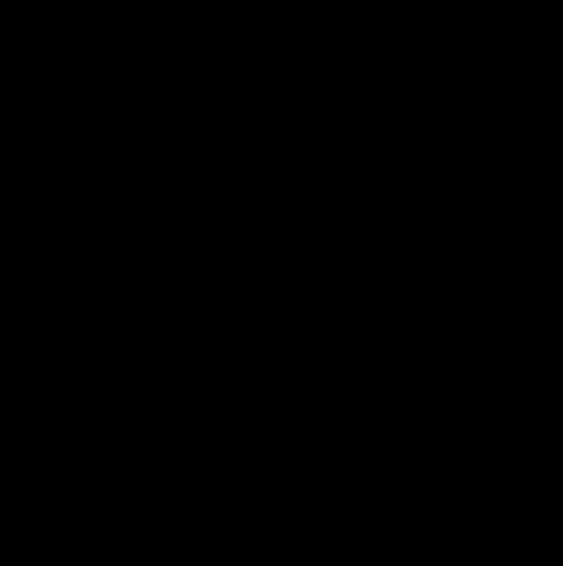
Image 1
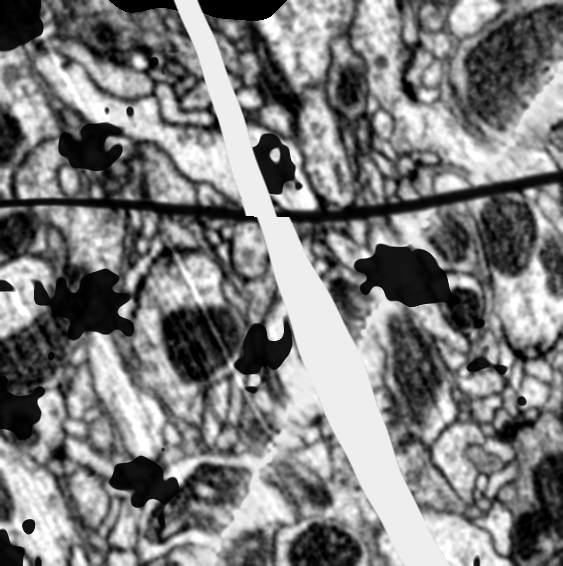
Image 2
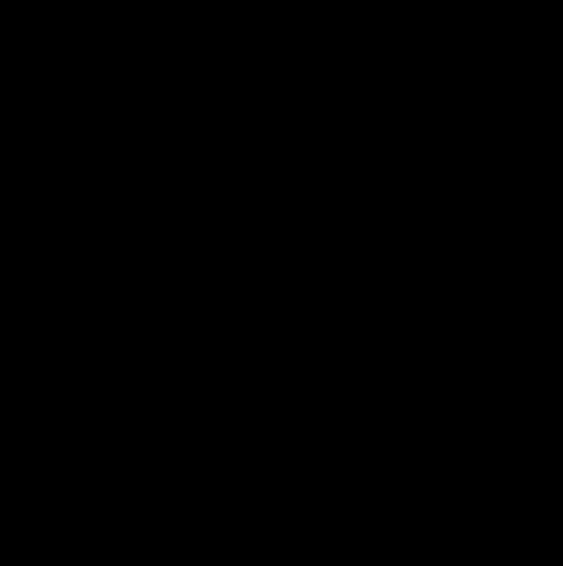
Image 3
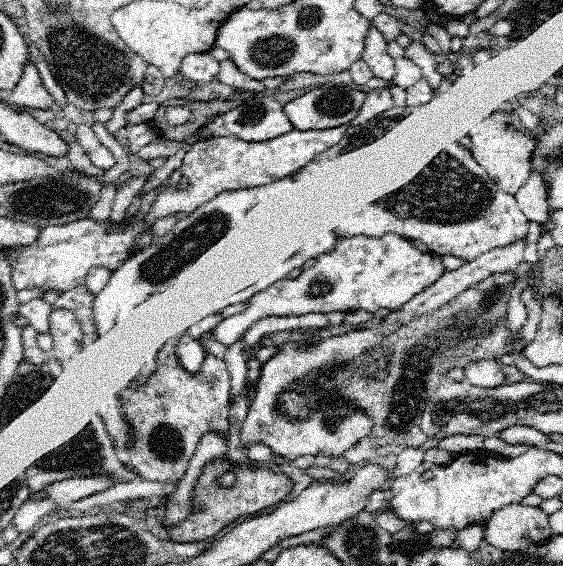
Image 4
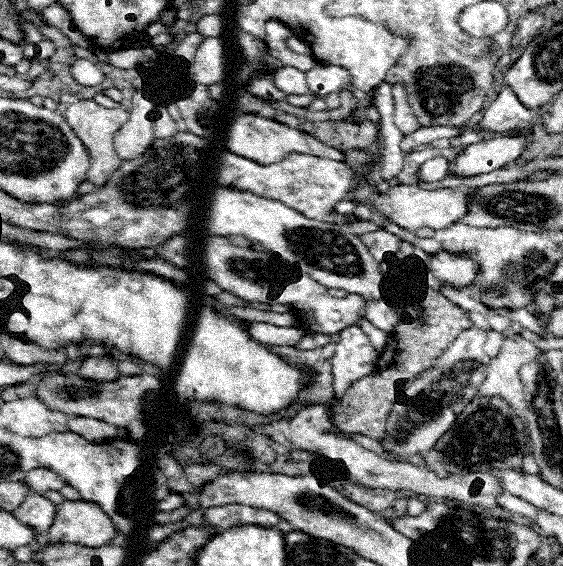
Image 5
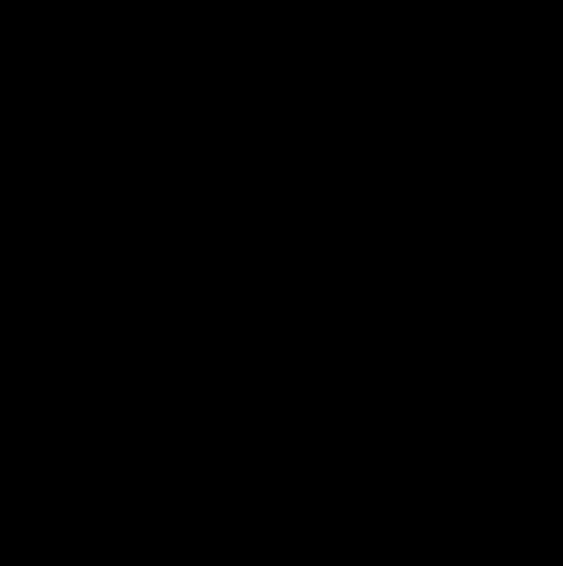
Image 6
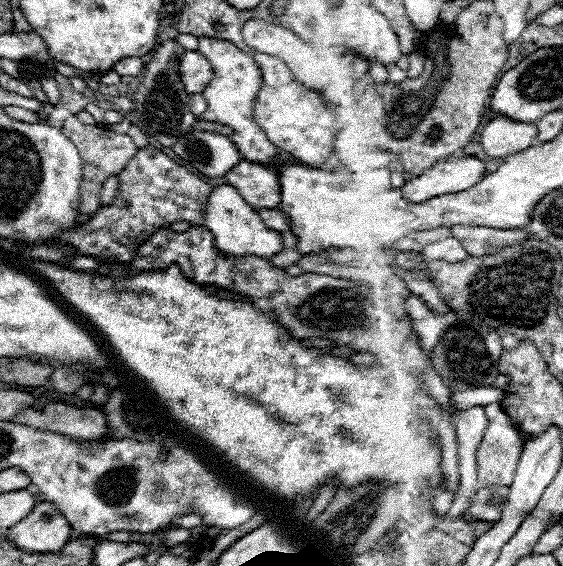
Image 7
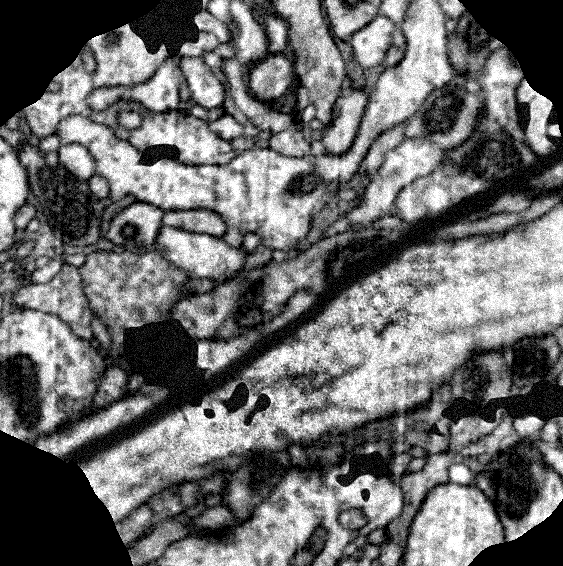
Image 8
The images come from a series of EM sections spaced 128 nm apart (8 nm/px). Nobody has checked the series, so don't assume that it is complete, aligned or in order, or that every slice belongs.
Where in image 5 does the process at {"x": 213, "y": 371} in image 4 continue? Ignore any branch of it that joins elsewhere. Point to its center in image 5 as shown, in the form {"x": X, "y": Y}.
{"x": 412, "y": 348}

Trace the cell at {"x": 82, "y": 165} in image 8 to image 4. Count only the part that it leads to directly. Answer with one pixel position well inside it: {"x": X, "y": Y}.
{"x": 382, "y": 66}

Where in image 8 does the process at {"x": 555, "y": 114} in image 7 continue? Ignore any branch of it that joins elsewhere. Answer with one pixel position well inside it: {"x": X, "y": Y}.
{"x": 395, "y": 2}

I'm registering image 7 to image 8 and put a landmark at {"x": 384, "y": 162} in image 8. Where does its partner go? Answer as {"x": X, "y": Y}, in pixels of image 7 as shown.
{"x": 434, "y": 239}

